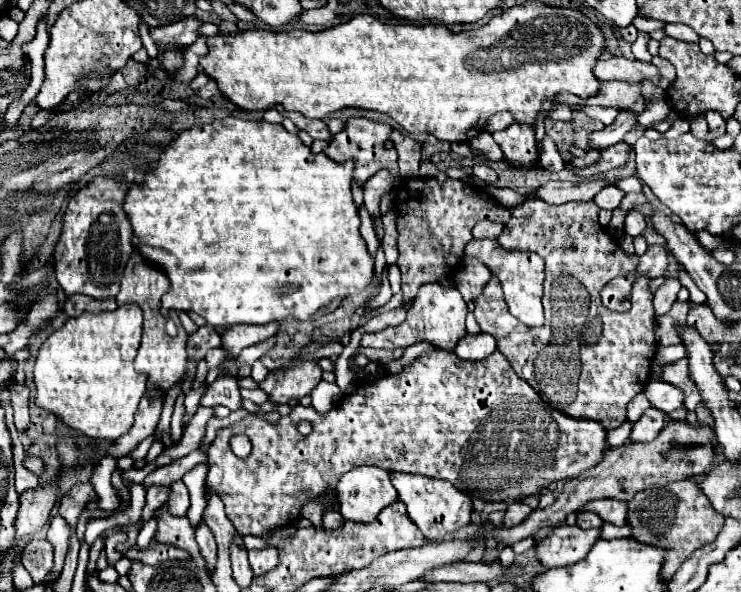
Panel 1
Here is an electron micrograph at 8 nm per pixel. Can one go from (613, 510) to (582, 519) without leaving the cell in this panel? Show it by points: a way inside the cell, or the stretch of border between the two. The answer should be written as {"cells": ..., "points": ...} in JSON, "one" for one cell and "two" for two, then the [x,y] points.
{"cells":"two","points":[[584,510],[597,513],[597,515],[604,521],[604,523]]}

